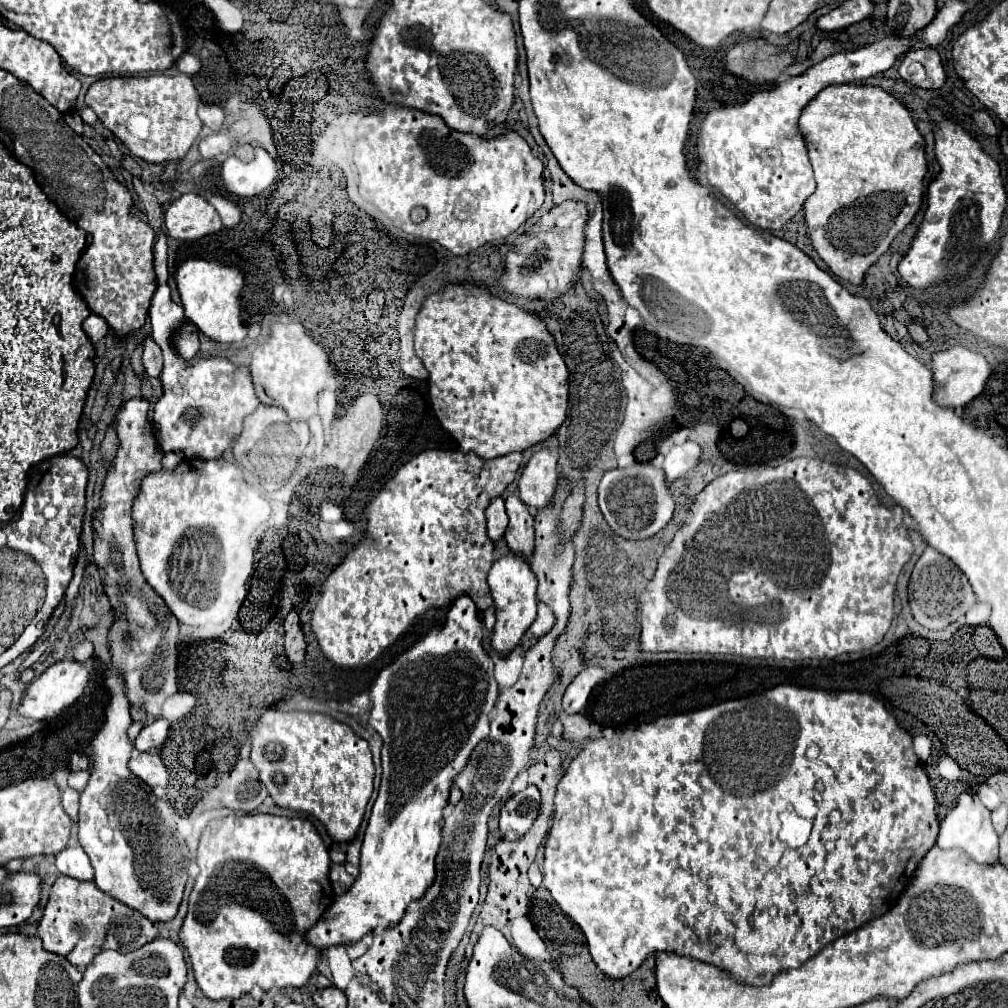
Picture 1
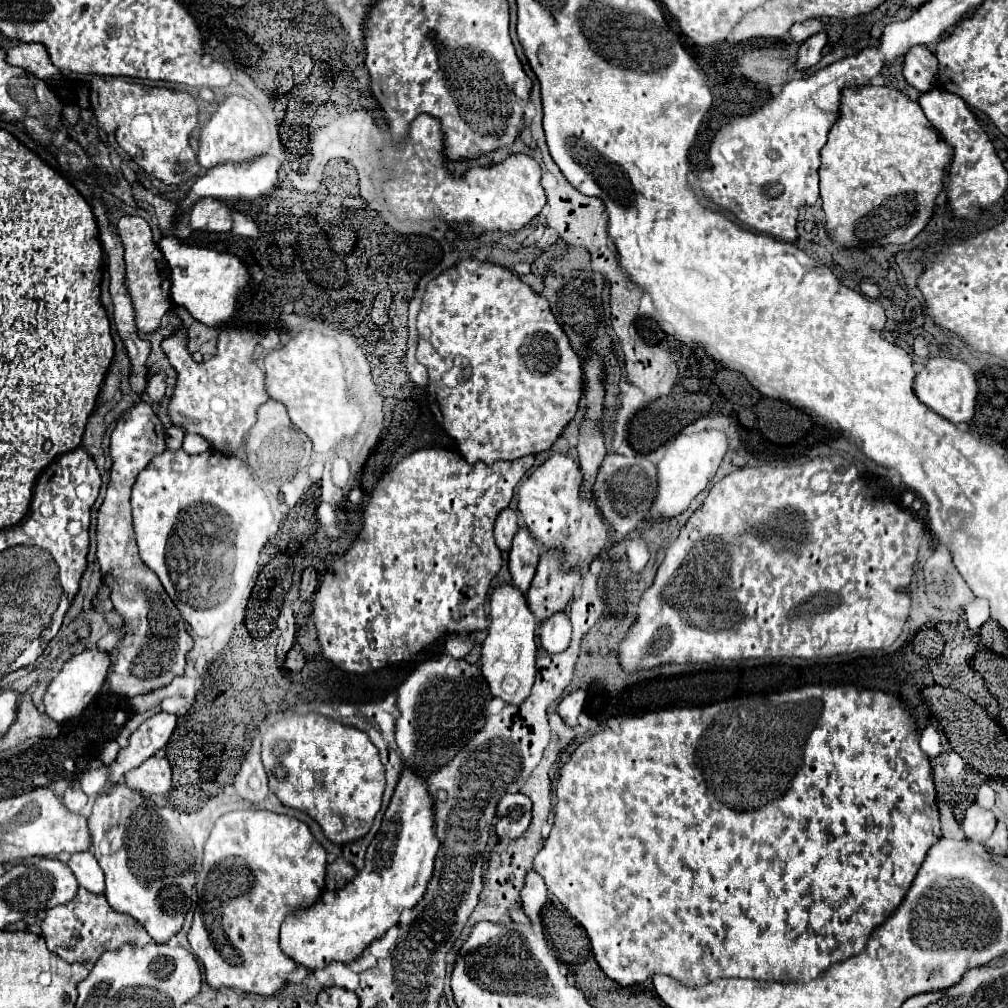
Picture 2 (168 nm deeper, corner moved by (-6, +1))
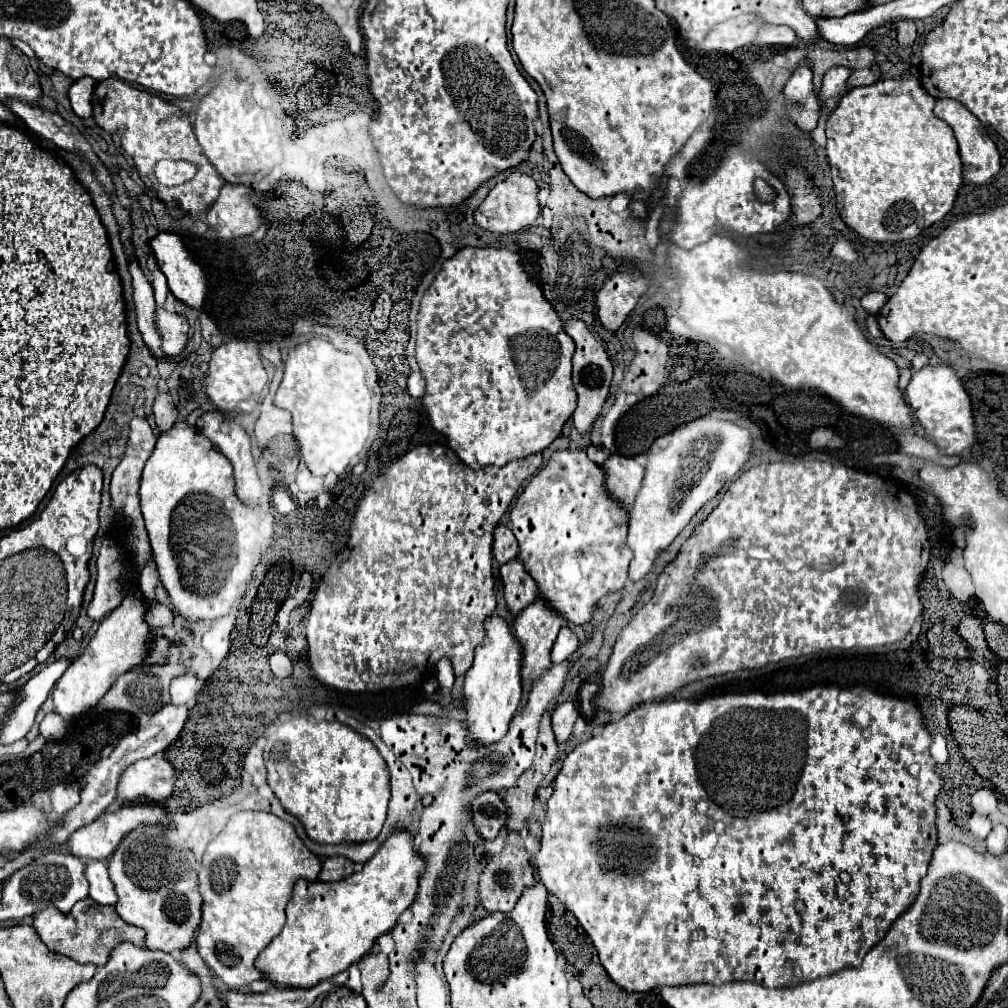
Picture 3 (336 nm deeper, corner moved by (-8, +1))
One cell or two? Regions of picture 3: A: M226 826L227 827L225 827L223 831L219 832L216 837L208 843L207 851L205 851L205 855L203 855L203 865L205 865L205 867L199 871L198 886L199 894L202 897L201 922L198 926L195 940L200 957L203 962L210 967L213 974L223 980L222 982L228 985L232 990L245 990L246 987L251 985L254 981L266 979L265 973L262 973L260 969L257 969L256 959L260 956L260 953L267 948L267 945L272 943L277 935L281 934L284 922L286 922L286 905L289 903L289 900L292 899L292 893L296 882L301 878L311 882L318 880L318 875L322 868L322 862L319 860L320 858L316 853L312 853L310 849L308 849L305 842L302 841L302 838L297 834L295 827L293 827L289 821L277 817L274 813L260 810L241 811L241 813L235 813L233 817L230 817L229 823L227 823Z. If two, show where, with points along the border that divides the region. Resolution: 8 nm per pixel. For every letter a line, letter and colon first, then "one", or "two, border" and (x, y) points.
A: one

